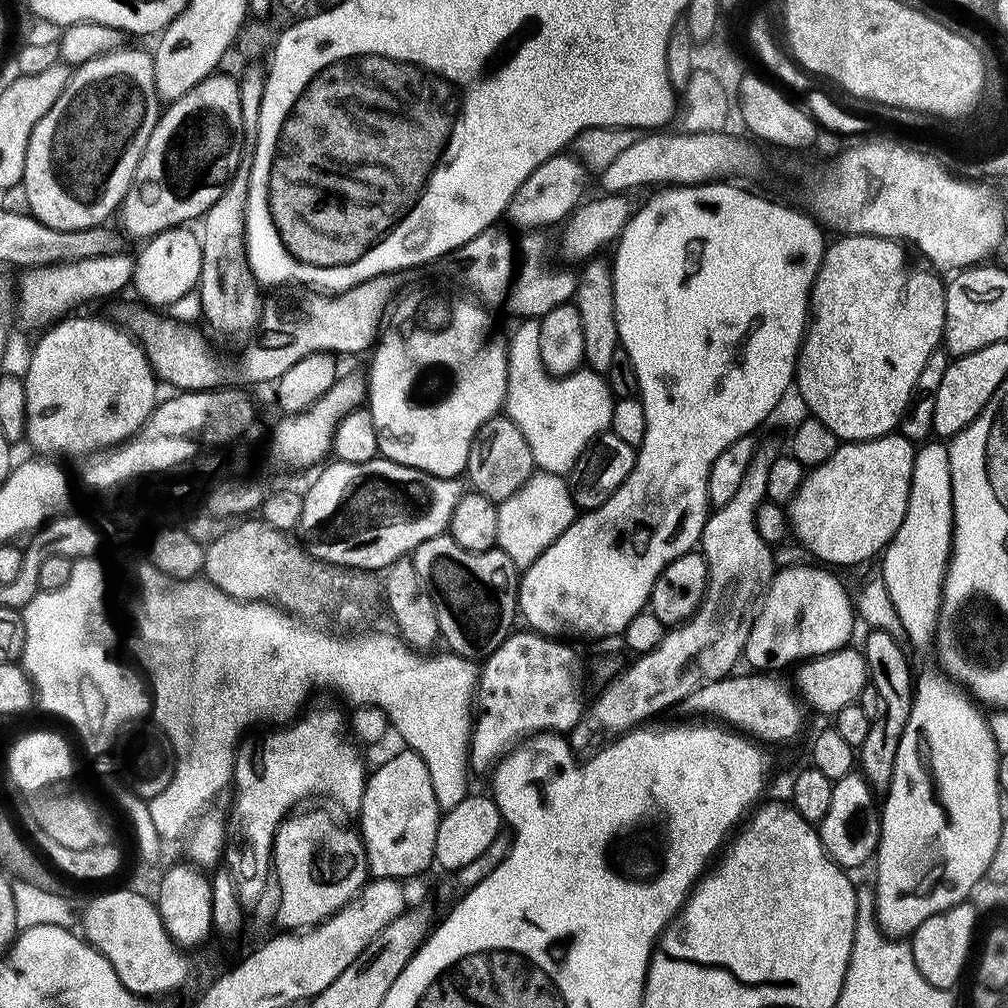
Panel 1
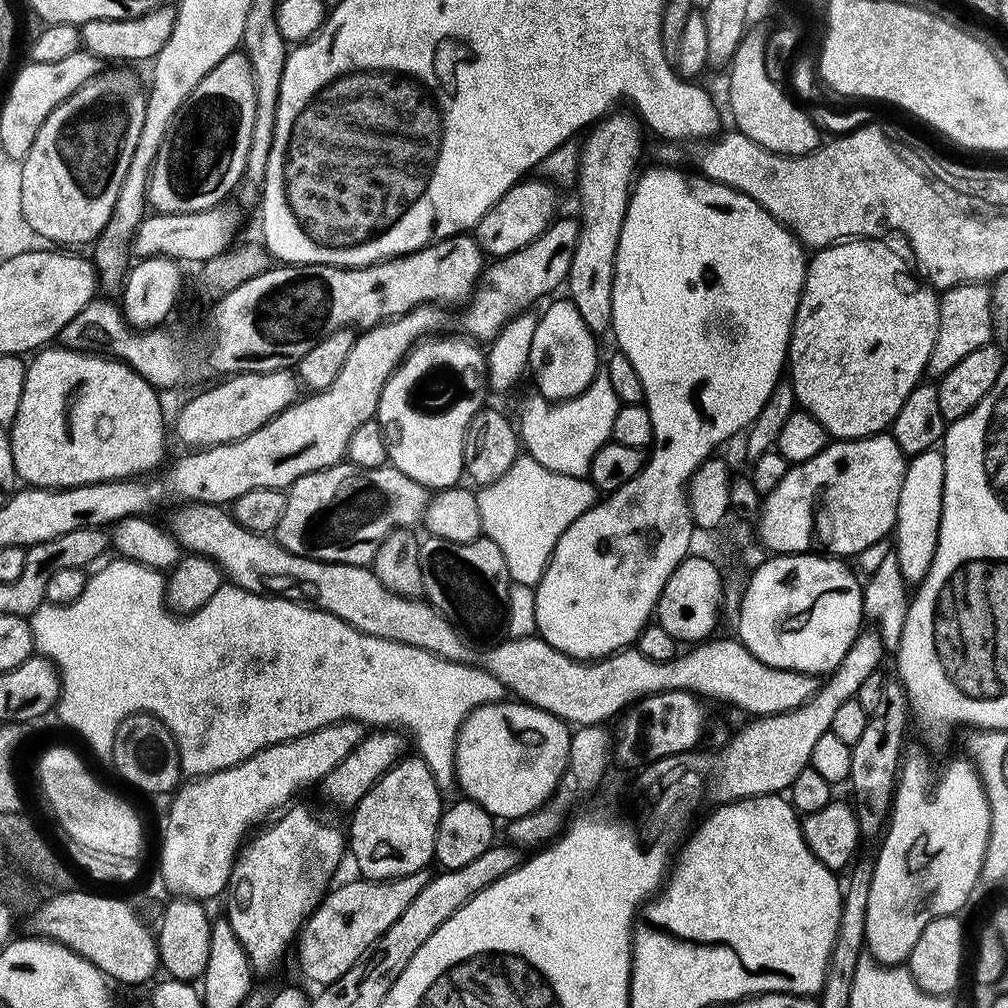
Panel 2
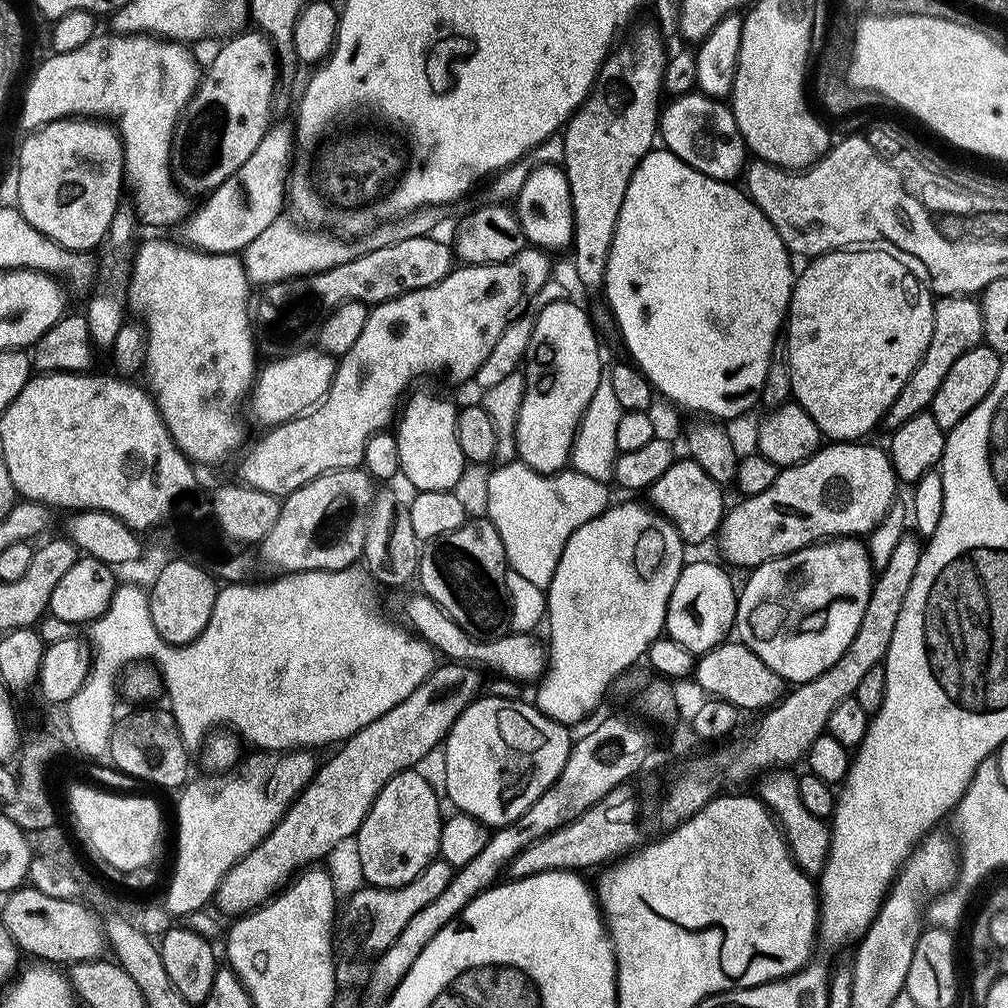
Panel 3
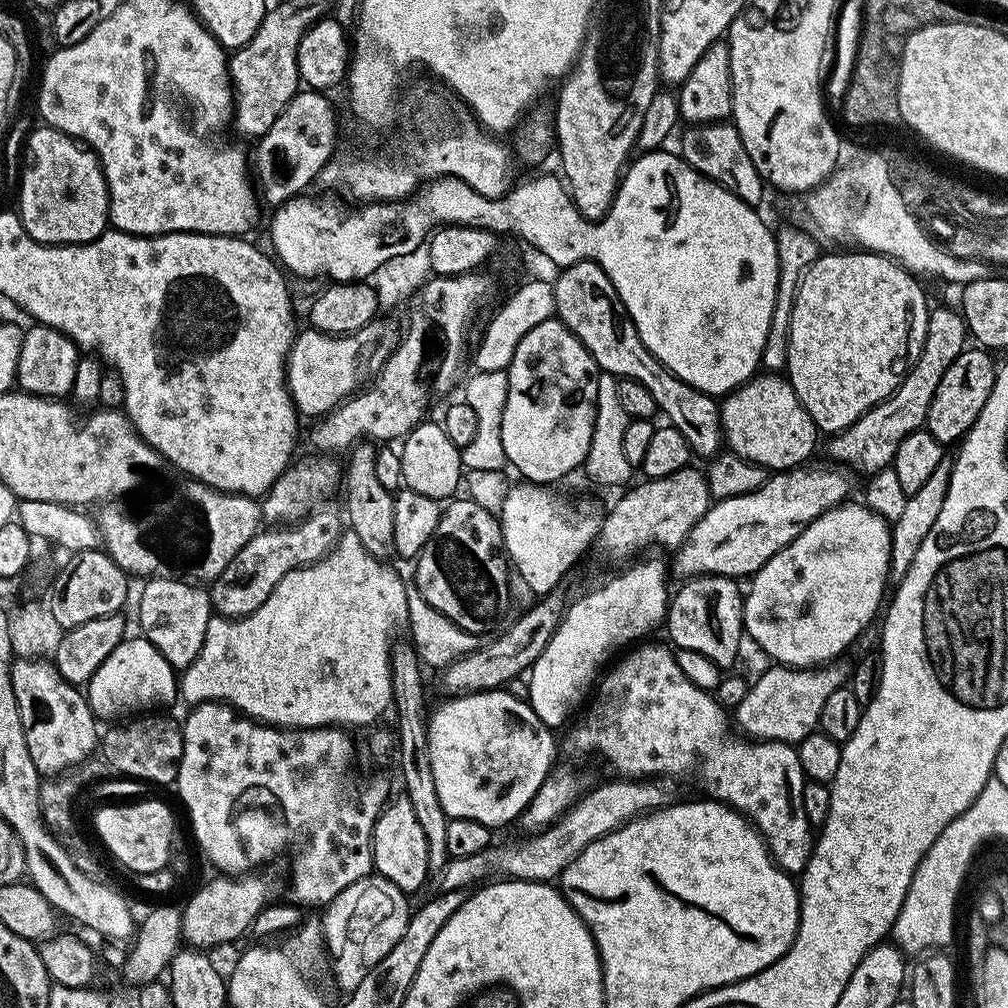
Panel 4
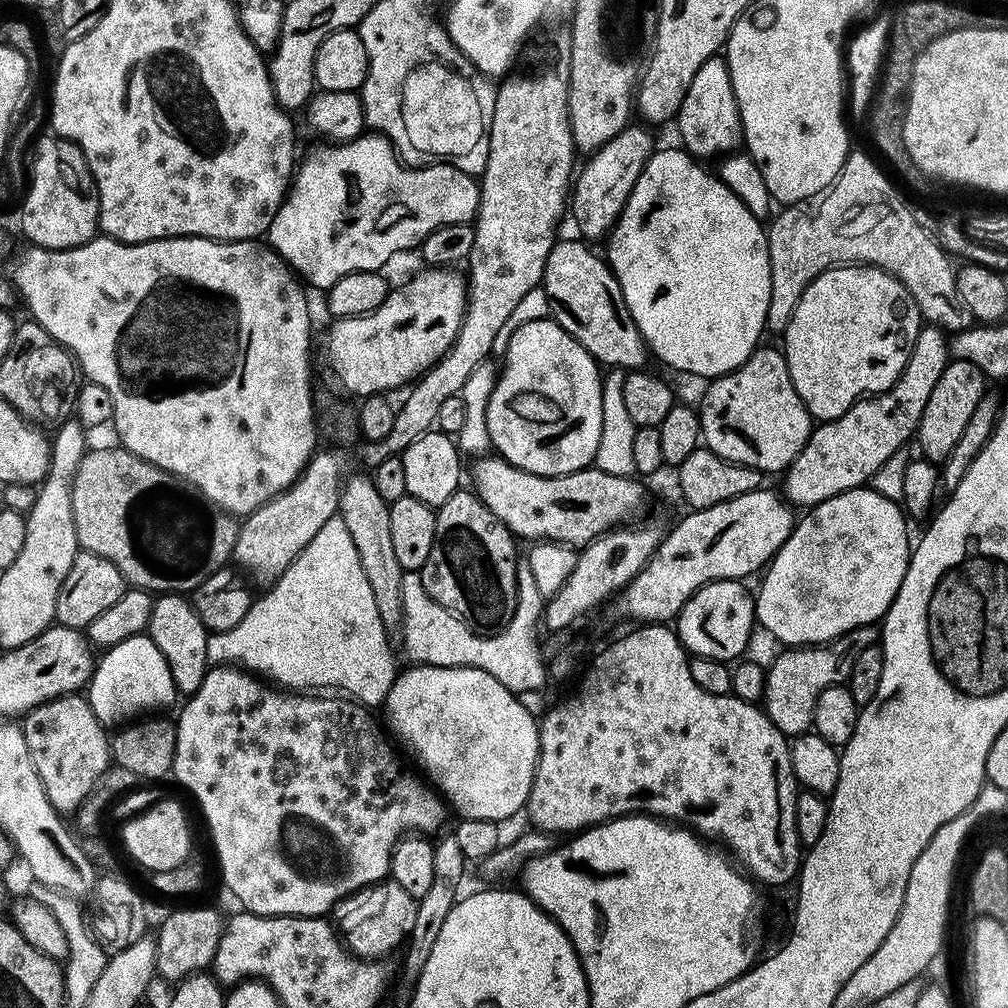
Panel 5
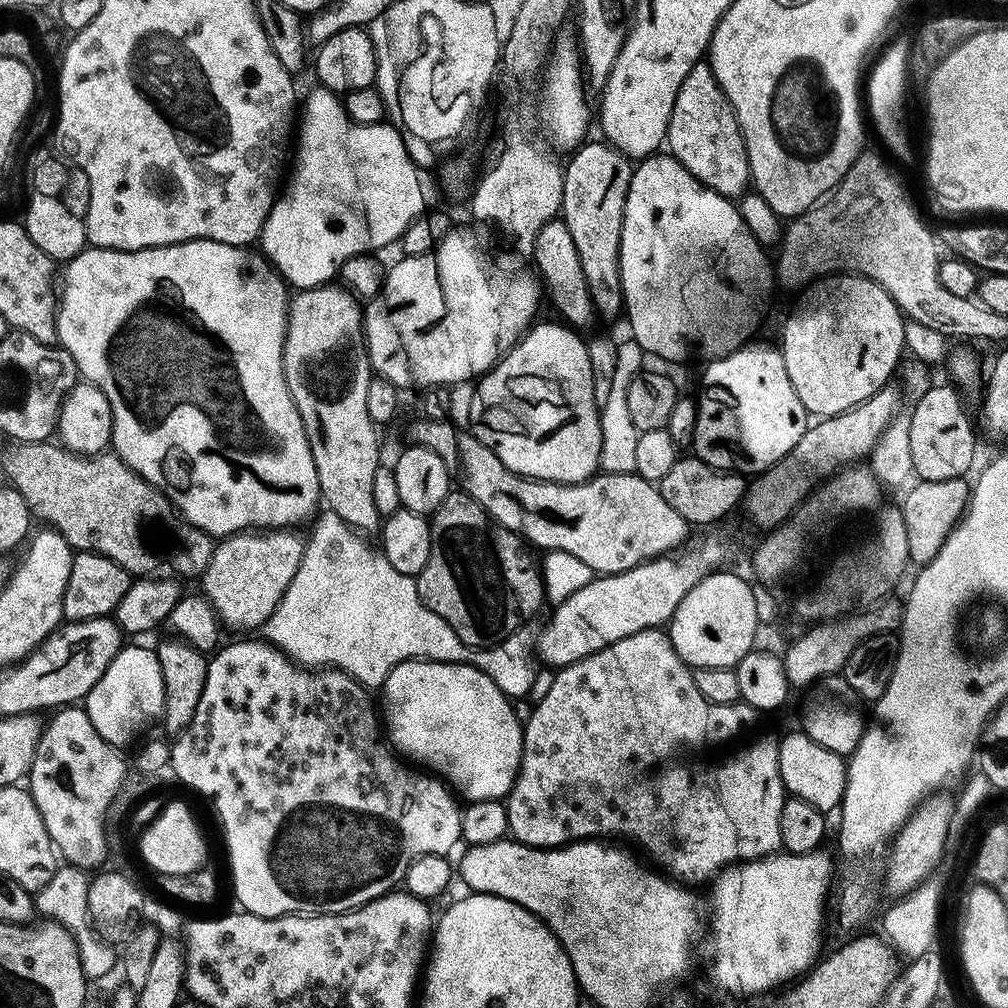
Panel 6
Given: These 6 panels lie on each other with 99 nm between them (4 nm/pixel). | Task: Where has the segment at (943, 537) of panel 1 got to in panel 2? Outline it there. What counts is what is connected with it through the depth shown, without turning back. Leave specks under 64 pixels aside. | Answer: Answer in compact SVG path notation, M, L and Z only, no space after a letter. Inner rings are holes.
M939 447L911 457L904 465L902 494L898 494L898 514L894 529L894 551L901 574L909 585L919 585L930 570L934 550L938 546L938 530L942 522L942 490L946 478L944 453Z

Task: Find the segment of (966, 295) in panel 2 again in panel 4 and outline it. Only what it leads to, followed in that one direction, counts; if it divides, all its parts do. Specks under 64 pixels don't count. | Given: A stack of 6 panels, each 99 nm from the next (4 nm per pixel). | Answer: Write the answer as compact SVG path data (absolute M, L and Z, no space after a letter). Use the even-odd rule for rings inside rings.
M933 307L928 314L924 348L916 363L908 369L904 380L885 400L866 410L866 414L862 414L858 422L846 426L846 430L835 433L829 439L832 440L828 444L828 456L832 459L829 461L853 473L873 474L887 469L894 454L898 454L898 446L902 446L903 440L925 427L926 414L930 410L931 400L934 399L934 390L938 390L938 382L942 382L942 374L946 374L950 362L954 362L954 358L964 352L969 340L968 323L955 307Z

